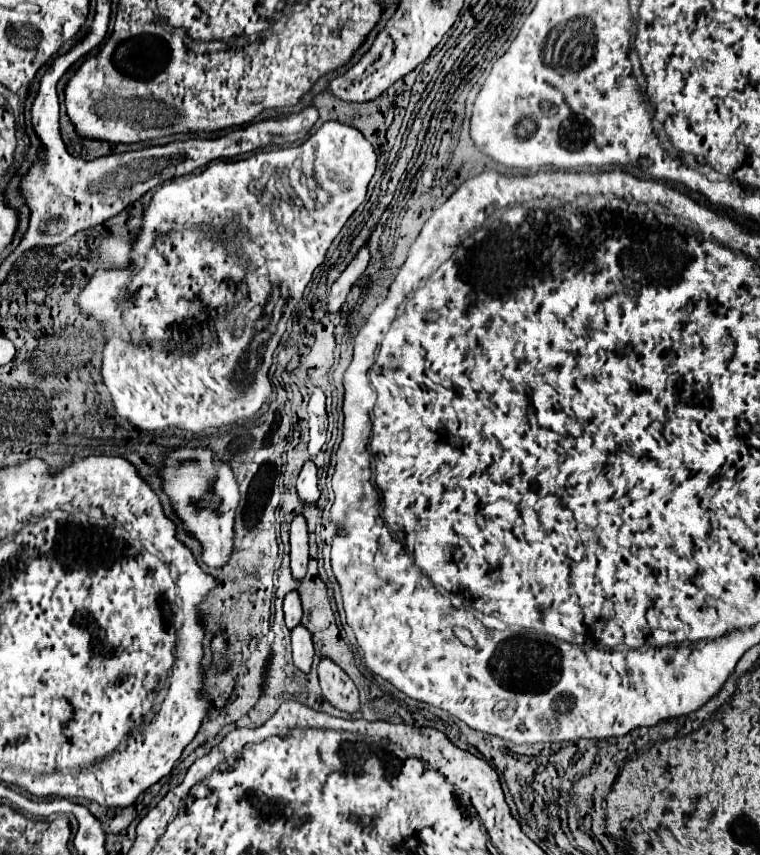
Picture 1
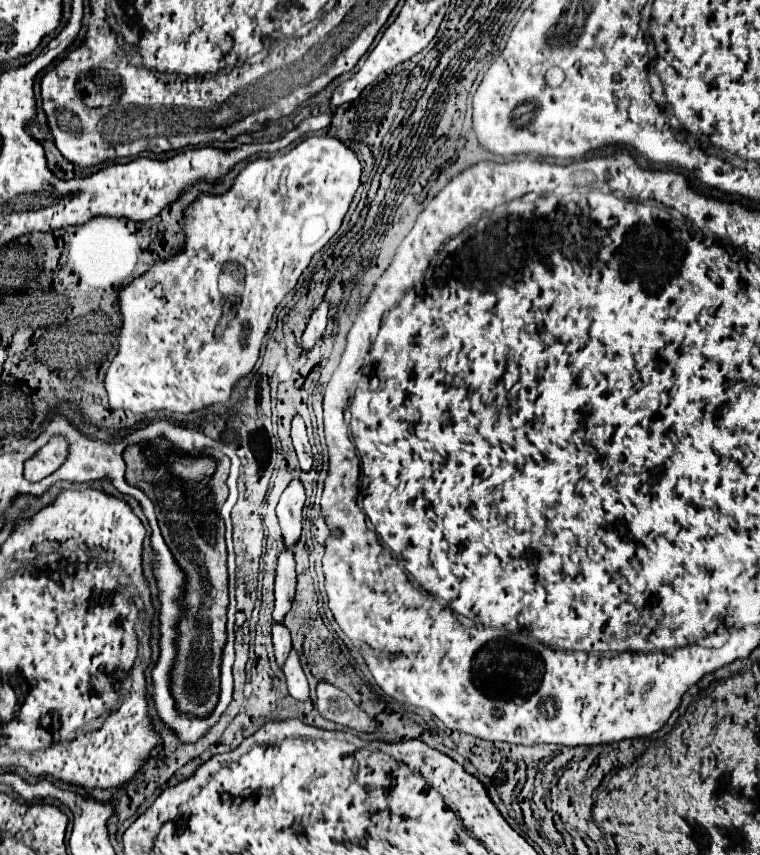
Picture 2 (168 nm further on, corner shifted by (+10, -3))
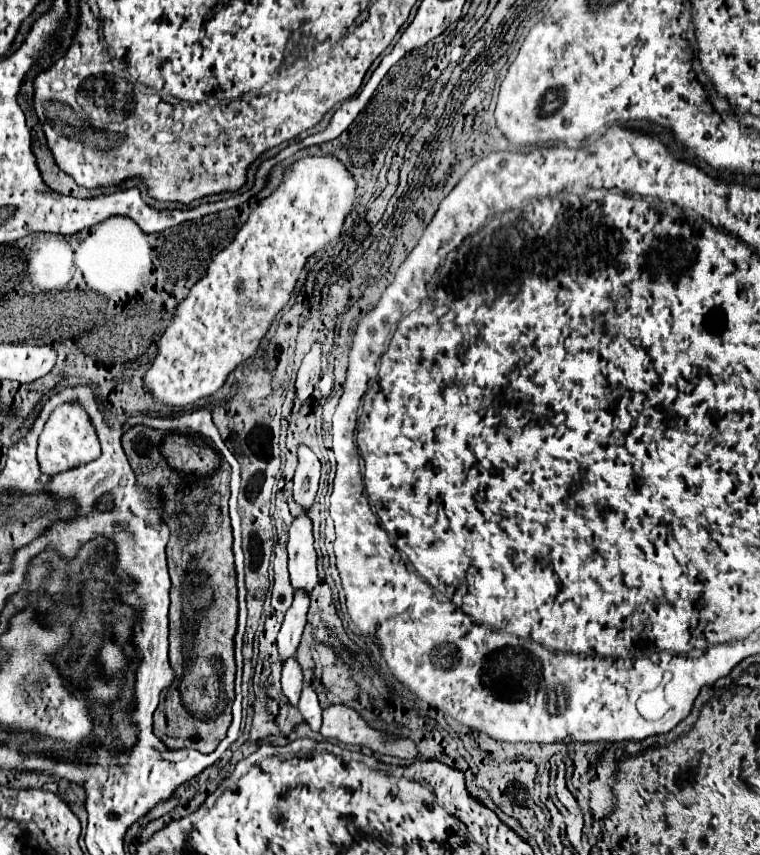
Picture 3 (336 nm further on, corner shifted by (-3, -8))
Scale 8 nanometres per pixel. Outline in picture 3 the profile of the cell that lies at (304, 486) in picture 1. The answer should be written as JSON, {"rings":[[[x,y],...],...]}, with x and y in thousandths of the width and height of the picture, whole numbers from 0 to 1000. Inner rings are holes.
{"rings":[[[397,600],[387,607],[382,616],[382,630],[376,635],[379,644],[379,670],[382,682],[389,691],[400,691],[403,696],[418,684],[418,668],[416,668],[416,644],[411,630],[411,609]]]}

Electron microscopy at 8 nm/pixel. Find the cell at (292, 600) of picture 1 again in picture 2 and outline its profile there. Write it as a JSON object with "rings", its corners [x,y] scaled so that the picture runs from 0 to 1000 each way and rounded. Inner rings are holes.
{"rings":[[[359,727],[359,756],[362,756],[362,770],[367,779],[372,779],[383,760],[383,742],[372,727]]]}

